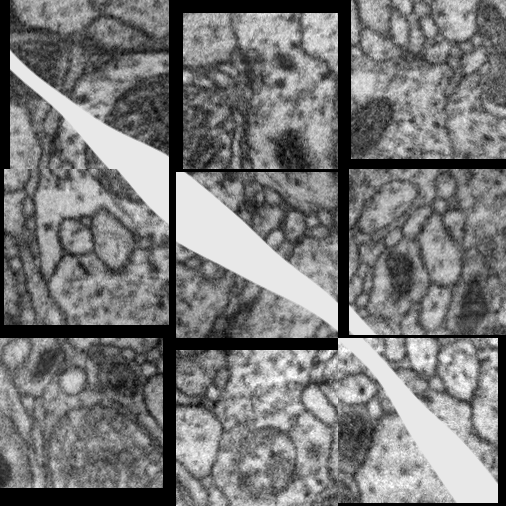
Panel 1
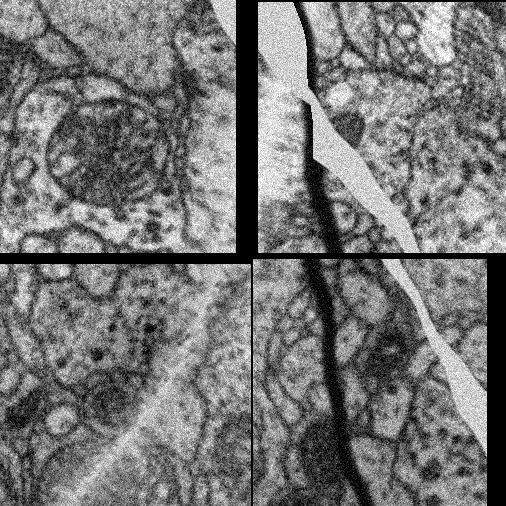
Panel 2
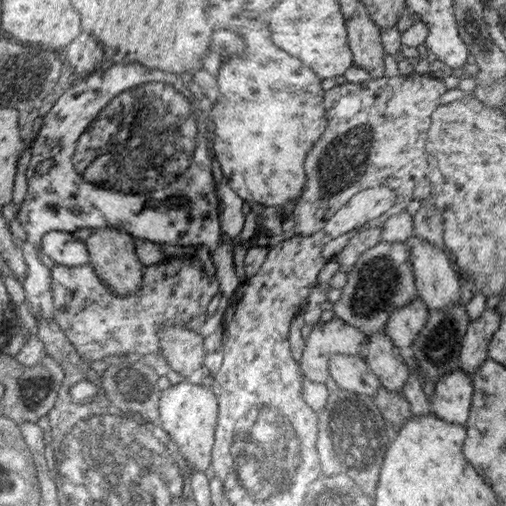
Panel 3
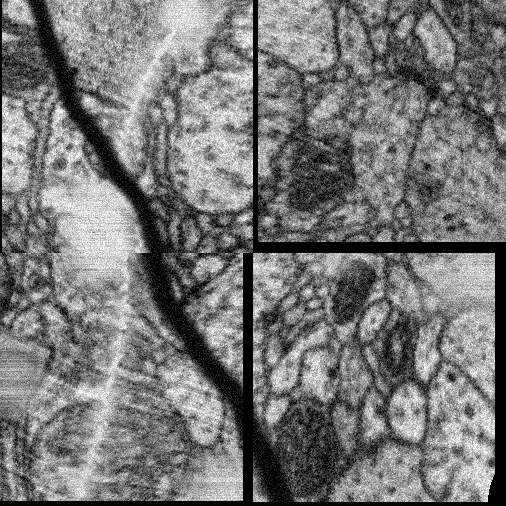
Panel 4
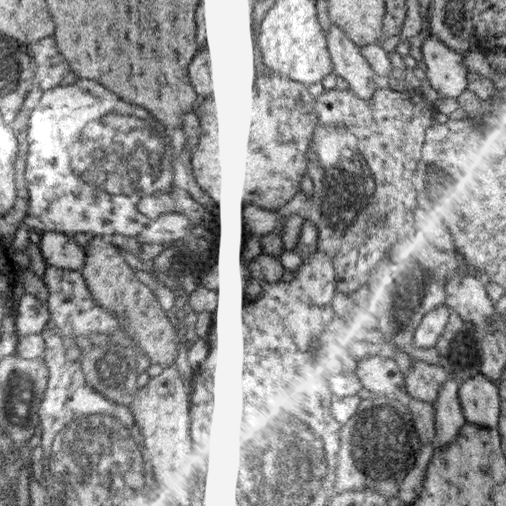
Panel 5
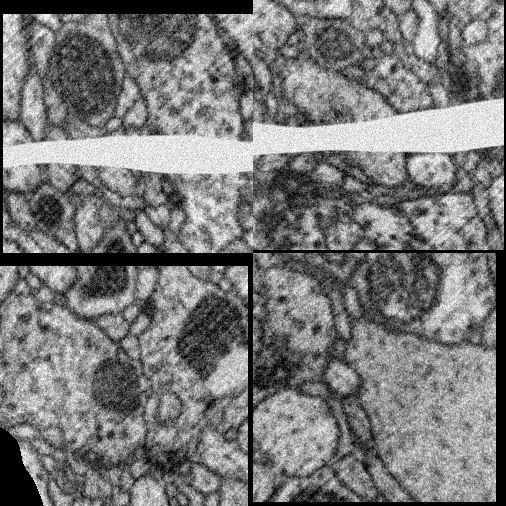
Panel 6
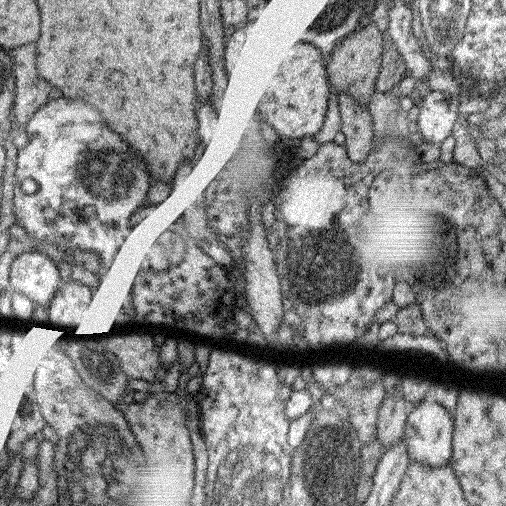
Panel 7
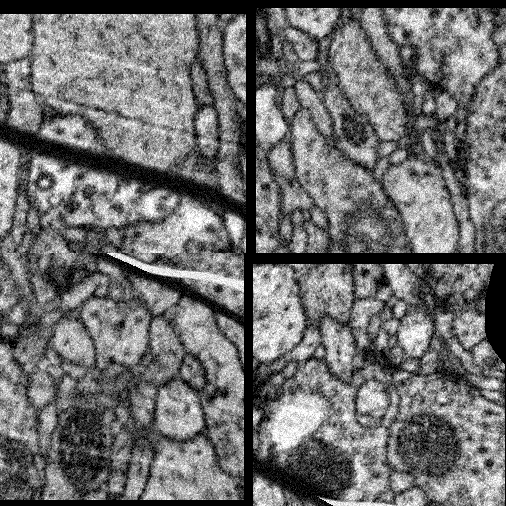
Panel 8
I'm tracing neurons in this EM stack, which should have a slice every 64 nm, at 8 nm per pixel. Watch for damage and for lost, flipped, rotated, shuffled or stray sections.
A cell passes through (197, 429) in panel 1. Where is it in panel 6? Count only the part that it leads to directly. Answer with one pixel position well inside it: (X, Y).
(259, 21)

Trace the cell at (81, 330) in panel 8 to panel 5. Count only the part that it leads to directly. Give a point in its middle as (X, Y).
(381, 375)

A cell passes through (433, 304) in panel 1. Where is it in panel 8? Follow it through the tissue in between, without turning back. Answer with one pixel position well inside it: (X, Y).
(120, 332)

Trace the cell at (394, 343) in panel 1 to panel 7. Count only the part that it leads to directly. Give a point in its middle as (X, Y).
(392, 414)

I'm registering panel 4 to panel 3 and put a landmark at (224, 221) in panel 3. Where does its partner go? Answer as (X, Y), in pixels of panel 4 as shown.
(180, 234)

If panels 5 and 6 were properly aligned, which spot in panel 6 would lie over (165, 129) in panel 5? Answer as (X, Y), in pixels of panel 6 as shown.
(367, 325)

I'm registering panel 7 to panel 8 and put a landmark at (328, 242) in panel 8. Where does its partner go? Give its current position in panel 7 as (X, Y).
(62, 467)

